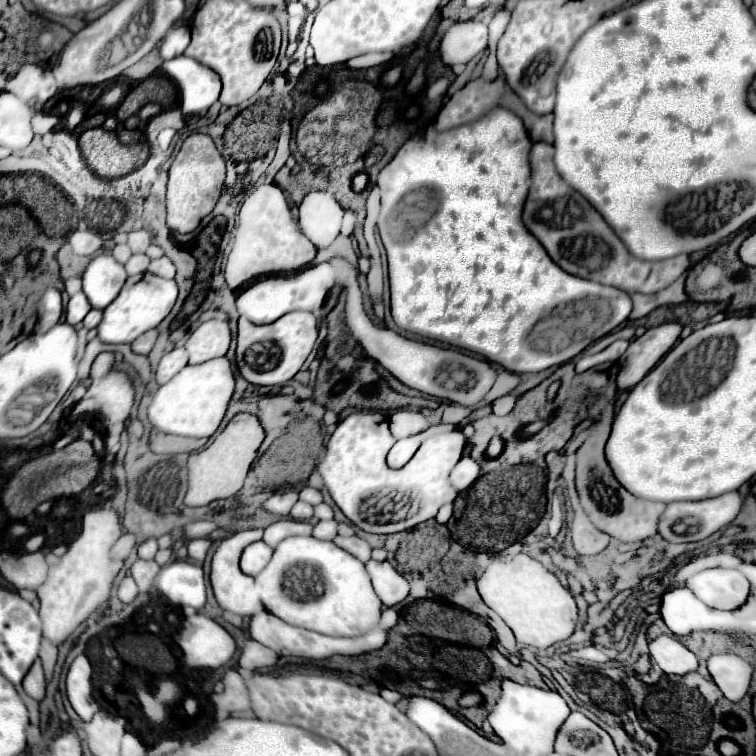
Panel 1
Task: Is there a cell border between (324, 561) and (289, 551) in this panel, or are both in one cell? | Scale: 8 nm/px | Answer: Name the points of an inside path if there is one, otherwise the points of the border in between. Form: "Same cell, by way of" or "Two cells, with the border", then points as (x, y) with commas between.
Same cell, by way of (307, 552)

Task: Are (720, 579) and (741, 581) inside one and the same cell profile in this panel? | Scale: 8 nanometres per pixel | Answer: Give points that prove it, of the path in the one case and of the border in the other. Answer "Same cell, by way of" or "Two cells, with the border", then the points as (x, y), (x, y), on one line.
Same cell, by way of (731, 578)

